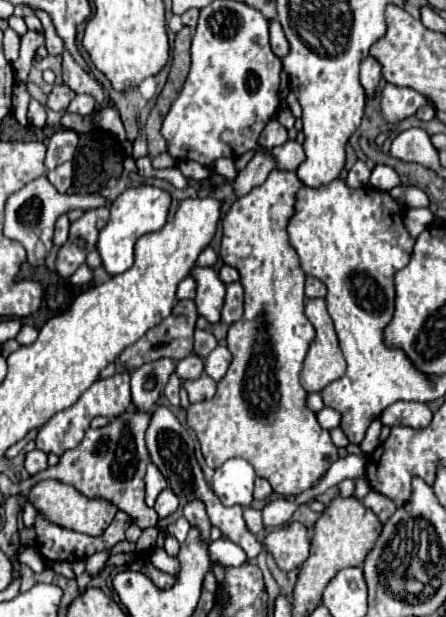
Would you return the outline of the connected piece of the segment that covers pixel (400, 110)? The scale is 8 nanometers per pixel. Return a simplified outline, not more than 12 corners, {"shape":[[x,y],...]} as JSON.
{"shape":[[388,83],[382,89],[384,121],[412,117],[430,101],[412,89]]}

